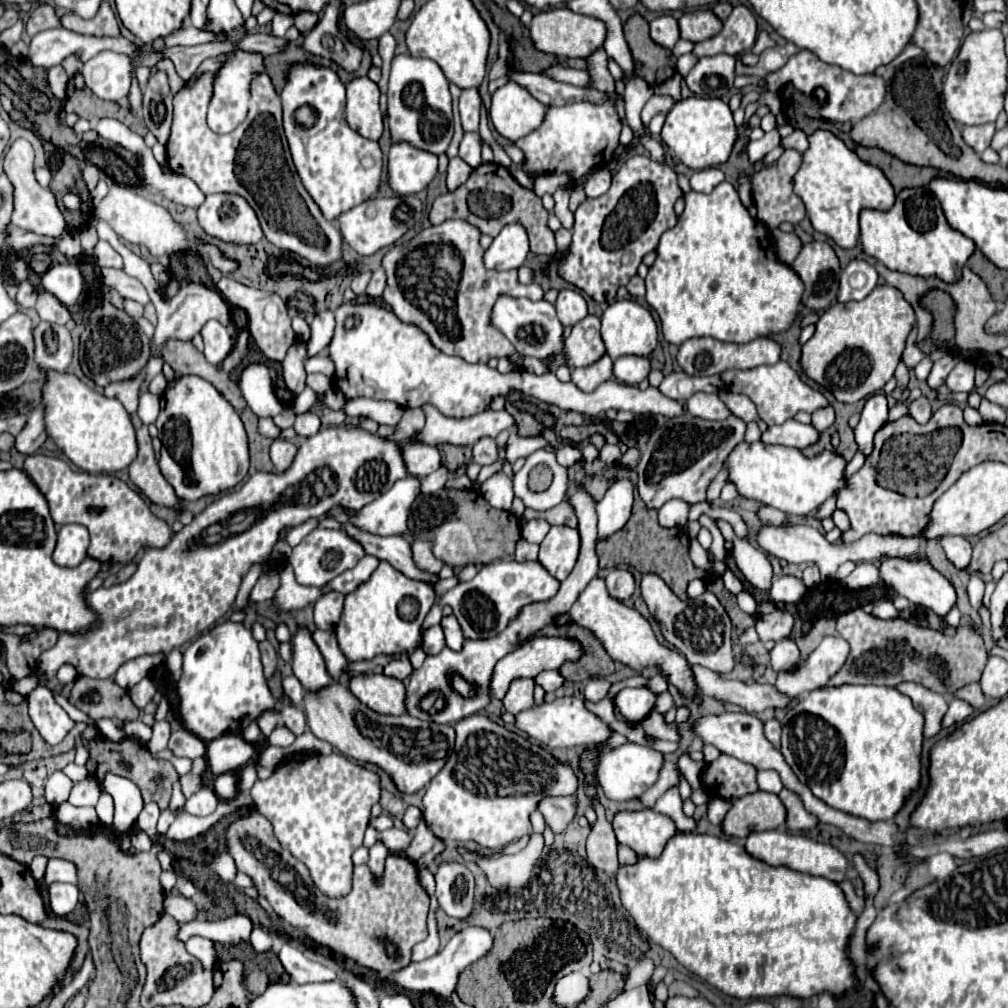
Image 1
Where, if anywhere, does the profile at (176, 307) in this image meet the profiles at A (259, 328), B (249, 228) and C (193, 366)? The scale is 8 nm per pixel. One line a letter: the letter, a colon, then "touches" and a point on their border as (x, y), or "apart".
A: touches (222, 296)
B: apart
C: touches (174, 338)

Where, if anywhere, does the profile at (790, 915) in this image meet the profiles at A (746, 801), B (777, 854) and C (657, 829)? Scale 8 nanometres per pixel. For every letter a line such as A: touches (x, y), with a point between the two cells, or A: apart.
A: touches (732, 839)
B: touches (786, 866)
C: touches (661, 852)

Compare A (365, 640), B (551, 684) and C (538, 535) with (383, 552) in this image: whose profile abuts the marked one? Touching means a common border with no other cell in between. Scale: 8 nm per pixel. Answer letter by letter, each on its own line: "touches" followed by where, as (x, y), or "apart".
A: touches (404, 573)
B: apart
C: apart

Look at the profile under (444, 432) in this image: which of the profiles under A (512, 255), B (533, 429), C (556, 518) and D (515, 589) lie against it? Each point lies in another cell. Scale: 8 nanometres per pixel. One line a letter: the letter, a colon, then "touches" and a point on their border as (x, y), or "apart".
A: apart
B: touches (514, 419)
C: apart
D: apart

